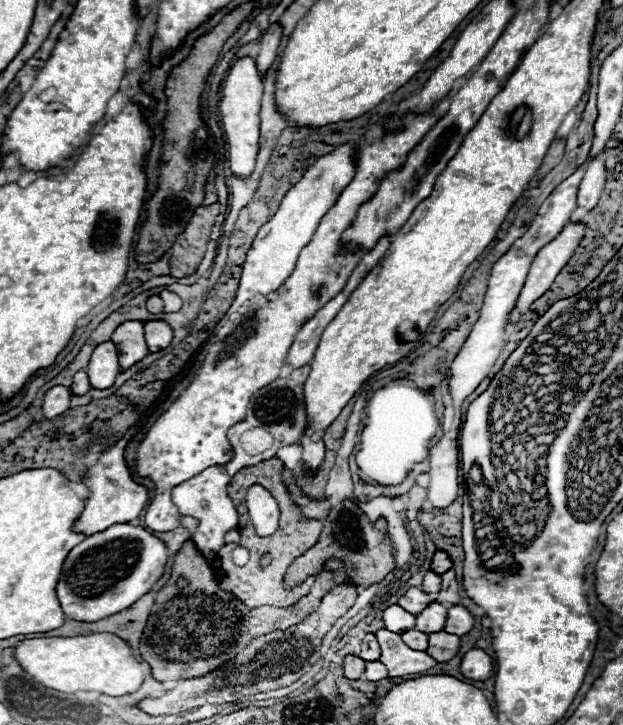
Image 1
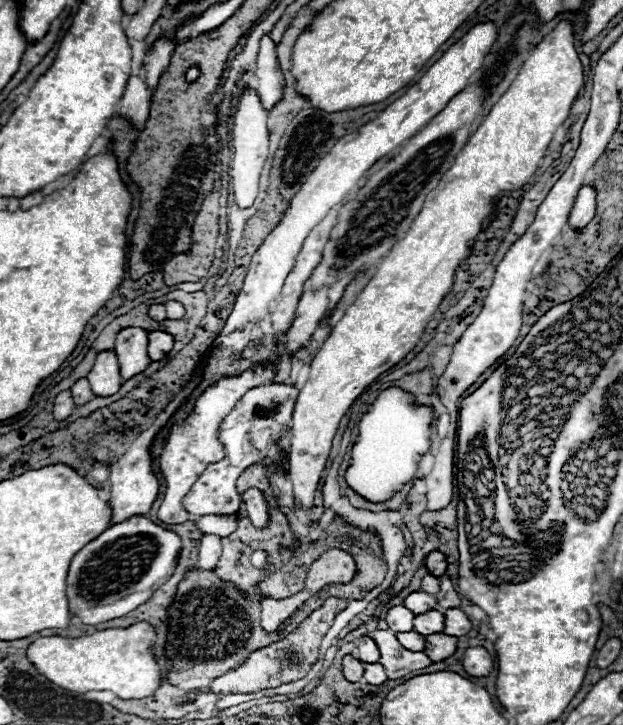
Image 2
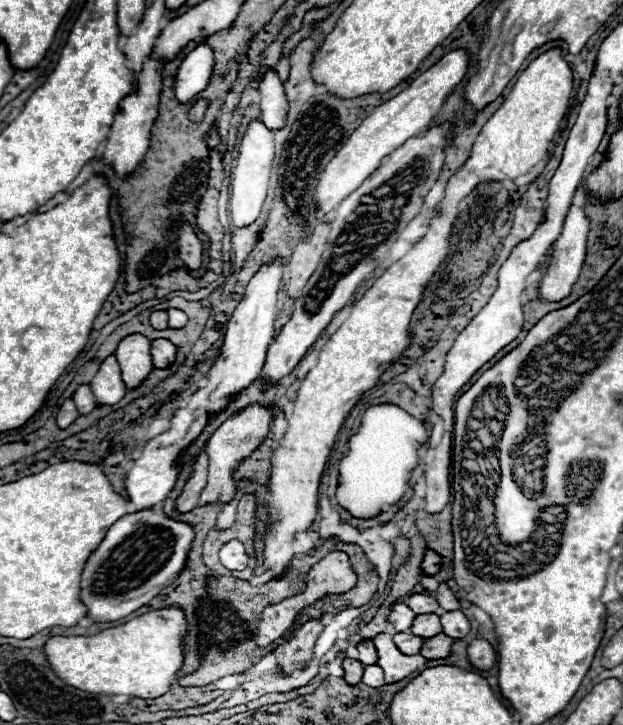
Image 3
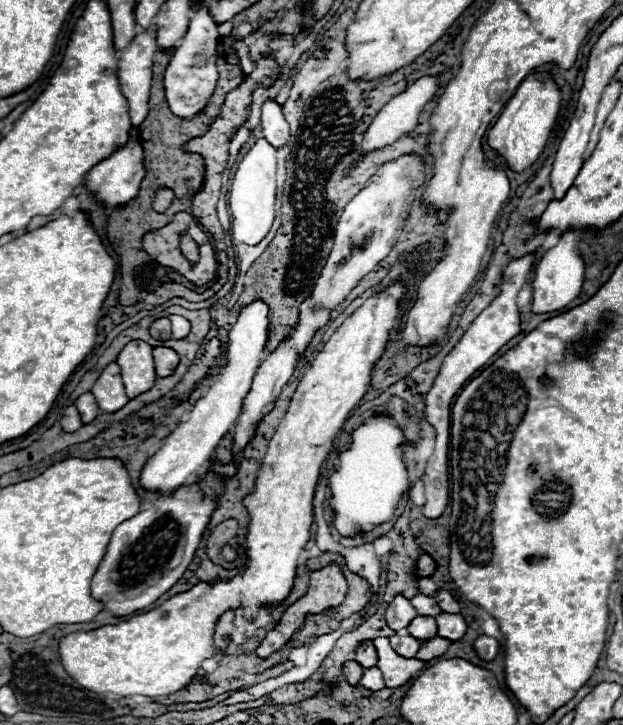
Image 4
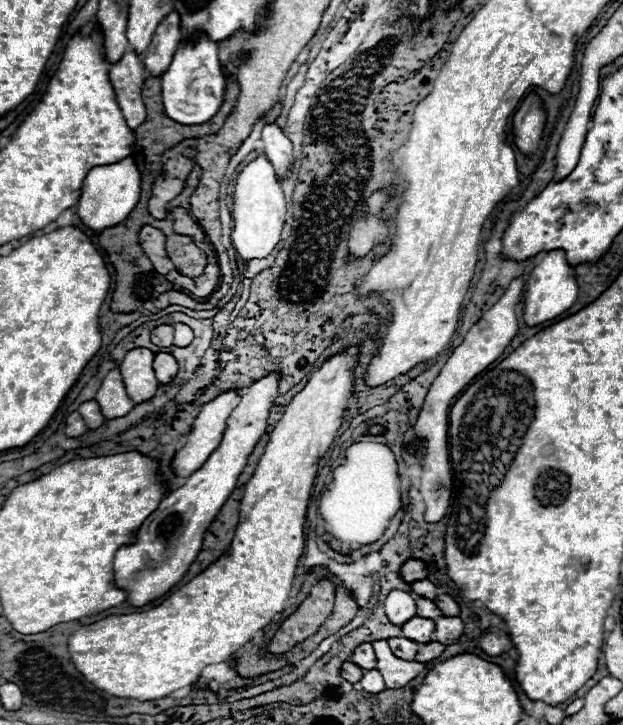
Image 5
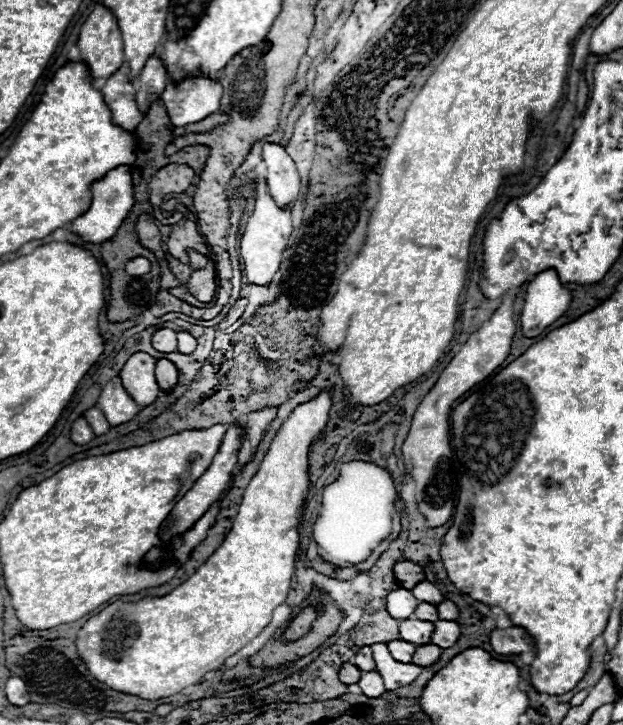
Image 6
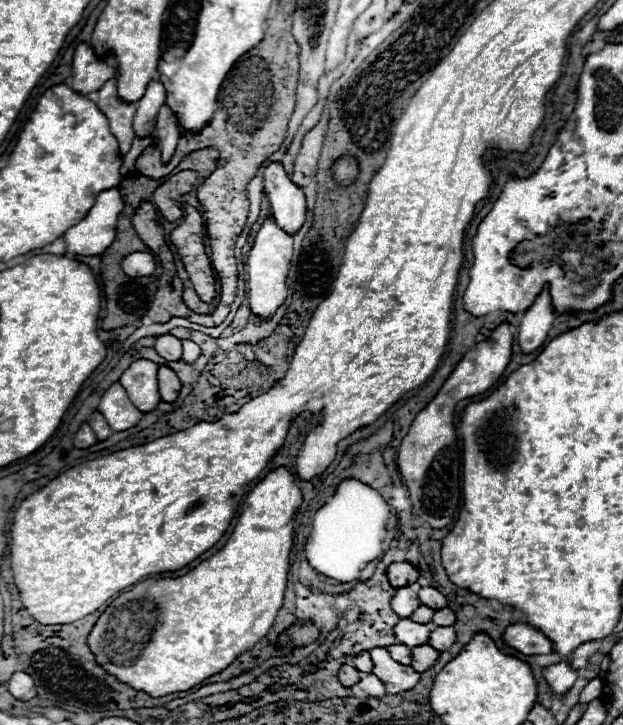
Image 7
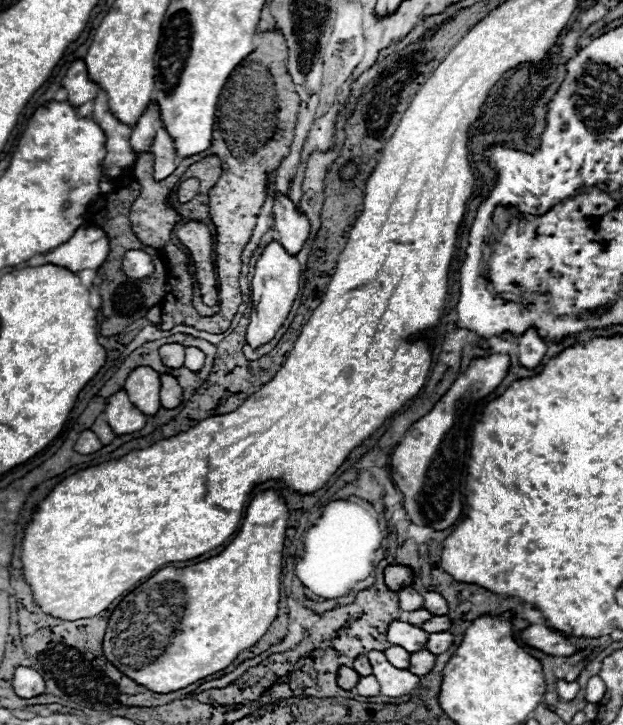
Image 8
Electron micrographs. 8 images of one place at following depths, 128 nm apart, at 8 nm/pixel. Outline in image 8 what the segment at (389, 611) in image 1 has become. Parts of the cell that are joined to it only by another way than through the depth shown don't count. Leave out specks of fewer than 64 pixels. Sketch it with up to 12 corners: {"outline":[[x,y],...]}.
{"outline":[[410,586],[398,592],[406,612],[422,608],[422,596]]}

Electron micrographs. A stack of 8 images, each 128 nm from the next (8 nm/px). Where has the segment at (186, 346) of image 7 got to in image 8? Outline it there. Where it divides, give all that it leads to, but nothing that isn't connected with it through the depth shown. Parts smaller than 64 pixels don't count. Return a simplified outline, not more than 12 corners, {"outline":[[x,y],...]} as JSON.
{"outline":[[186,348],[188,370],[198,372],[204,366],[204,352],[194,348]]}

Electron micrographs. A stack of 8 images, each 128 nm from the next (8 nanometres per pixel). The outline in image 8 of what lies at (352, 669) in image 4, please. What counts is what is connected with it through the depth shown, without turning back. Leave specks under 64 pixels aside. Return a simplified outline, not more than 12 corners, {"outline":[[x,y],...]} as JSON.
{"outline":[[348,666],[338,668],[338,686],[352,690],[360,674]]}

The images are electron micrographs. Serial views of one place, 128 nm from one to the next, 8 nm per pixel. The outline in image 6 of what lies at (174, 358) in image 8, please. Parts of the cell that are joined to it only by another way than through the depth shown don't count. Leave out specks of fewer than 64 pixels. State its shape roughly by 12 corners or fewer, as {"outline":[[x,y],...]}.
{"outline":[[160,328],[152,336],[158,352],[176,350],[176,332]]}

